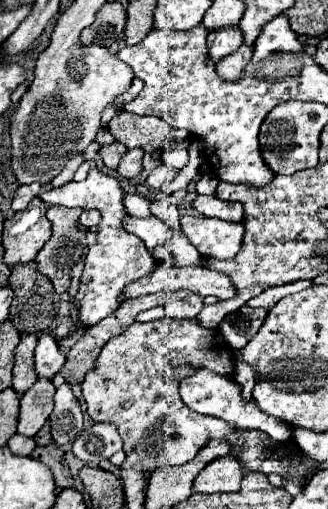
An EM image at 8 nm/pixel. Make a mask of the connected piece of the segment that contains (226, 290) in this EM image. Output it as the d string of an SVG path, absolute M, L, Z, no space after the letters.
M158 264L148 276L130 282L128 286L124 286L122 294L120 294L120 302L128 300L128 298L138 298L144 294L152 294L152 292L176 292L176 290L192 290L196 294L204 296L216 296L218 300L228 300L232 298L234 286L230 282L230 278L226 274L202 268L202 266L164 266Z

